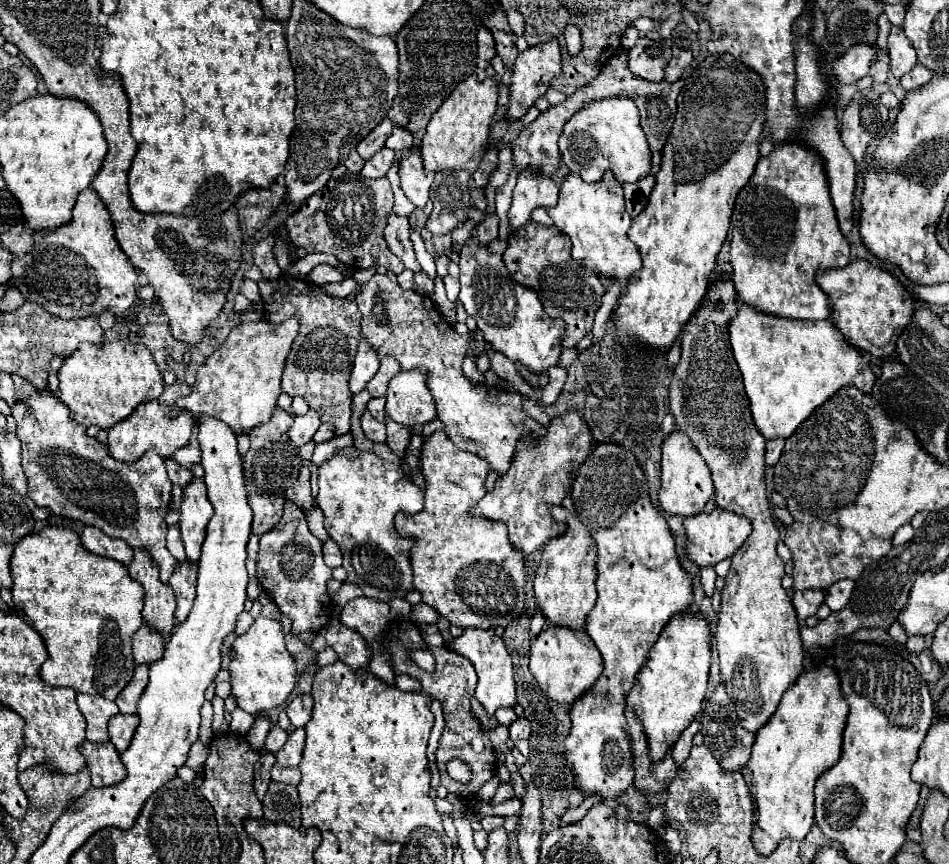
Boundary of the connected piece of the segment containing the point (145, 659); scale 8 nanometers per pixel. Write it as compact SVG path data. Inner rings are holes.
M140 627L132 637L132 655L134 665L150 665L156 659L160 659L164 653L164 645L160 643L160 635L156 631L148 631L148 627Z

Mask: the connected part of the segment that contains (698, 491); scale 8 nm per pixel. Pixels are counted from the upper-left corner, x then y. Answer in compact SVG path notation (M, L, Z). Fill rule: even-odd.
M672 431L662 443L662 487L658 491L658 501L662 509L670 515L690 517L700 513L712 495L714 495L712 477L704 457L692 445L686 433Z

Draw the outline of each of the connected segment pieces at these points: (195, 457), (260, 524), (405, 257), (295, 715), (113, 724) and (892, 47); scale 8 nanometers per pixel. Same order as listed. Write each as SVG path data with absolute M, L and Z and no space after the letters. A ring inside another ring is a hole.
M192 437L192 439L188 441L188 445L176 449L170 459L174 459L174 461L184 459L184 461L178 461L182 467L194 467L194 465L200 465L200 463L202 463L202 461L200 461L200 455L202 455L200 443L198 443L196 437Z
M248 495L248 503L254 511L254 521L252 521L252 533L254 535L264 535L268 533L282 515L284 509L284 497L276 497L276 495Z
M388 213L388 223L384 229L384 239L390 247L390 251L402 259L404 267L418 273L422 271L422 267L418 265L416 257L414 257L414 249L412 249L412 241L410 241L410 225L408 225L408 217L406 215L396 215L396 213Z
M310 693L296 695L286 707L286 713L294 727L304 727L312 717L312 695Z
M118 713L108 721L108 735L118 753L124 753L124 749L130 745L136 727L138 727L138 715Z
M892 27L888 37L888 53L890 53L890 73L900 79L916 65L916 51L904 31L900 27Z

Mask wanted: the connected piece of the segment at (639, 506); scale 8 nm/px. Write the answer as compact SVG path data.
M612 443L594 445L594 449L574 475L570 497L578 519L588 527L592 539L598 545L598 599L594 609L586 617L586 631L602 655L604 671L598 677L598 681L590 687L590 691L580 695L572 703L572 727L566 737L566 763L572 767L574 787L580 789L586 797L598 795L602 799L616 799L634 783L630 737L626 731L628 723L624 715L626 695L632 689L636 673L644 665L650 647L660 637L660 631L668 625L668 621L674 615L686 613L690 609L692 579L678 563L670 527L666 519L650 503L644 471L630 451Z

